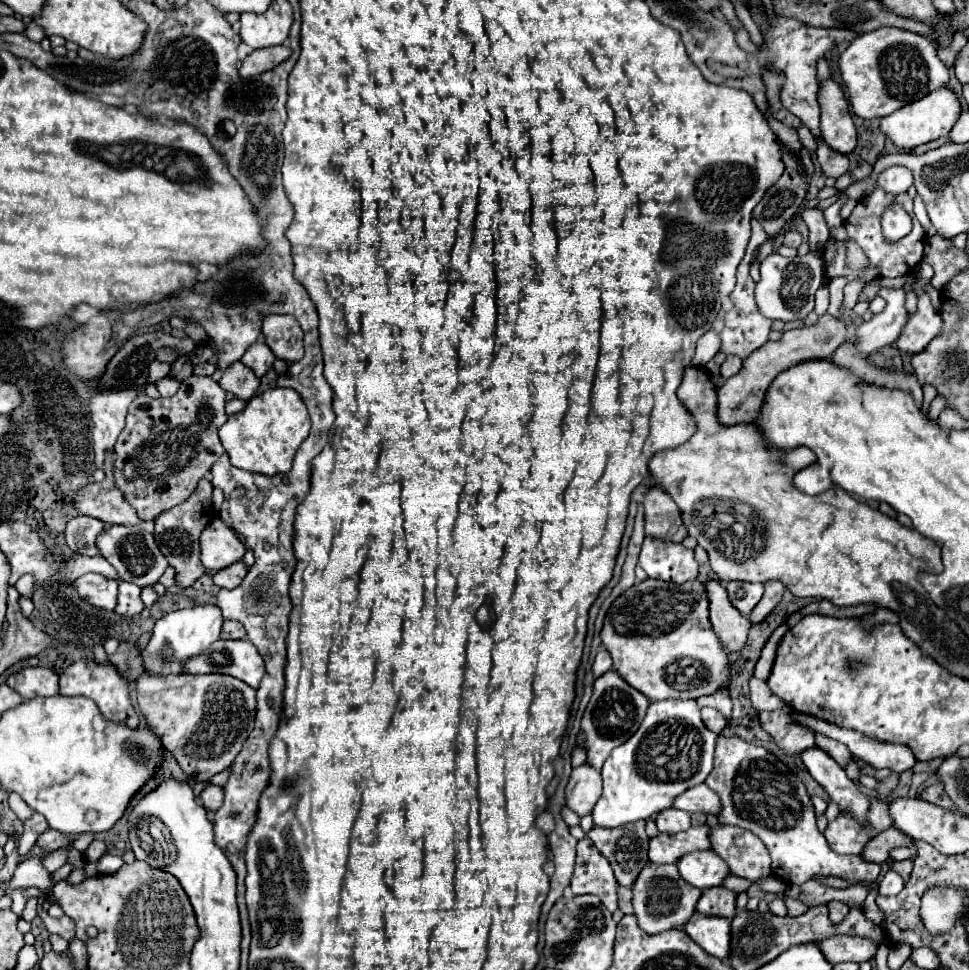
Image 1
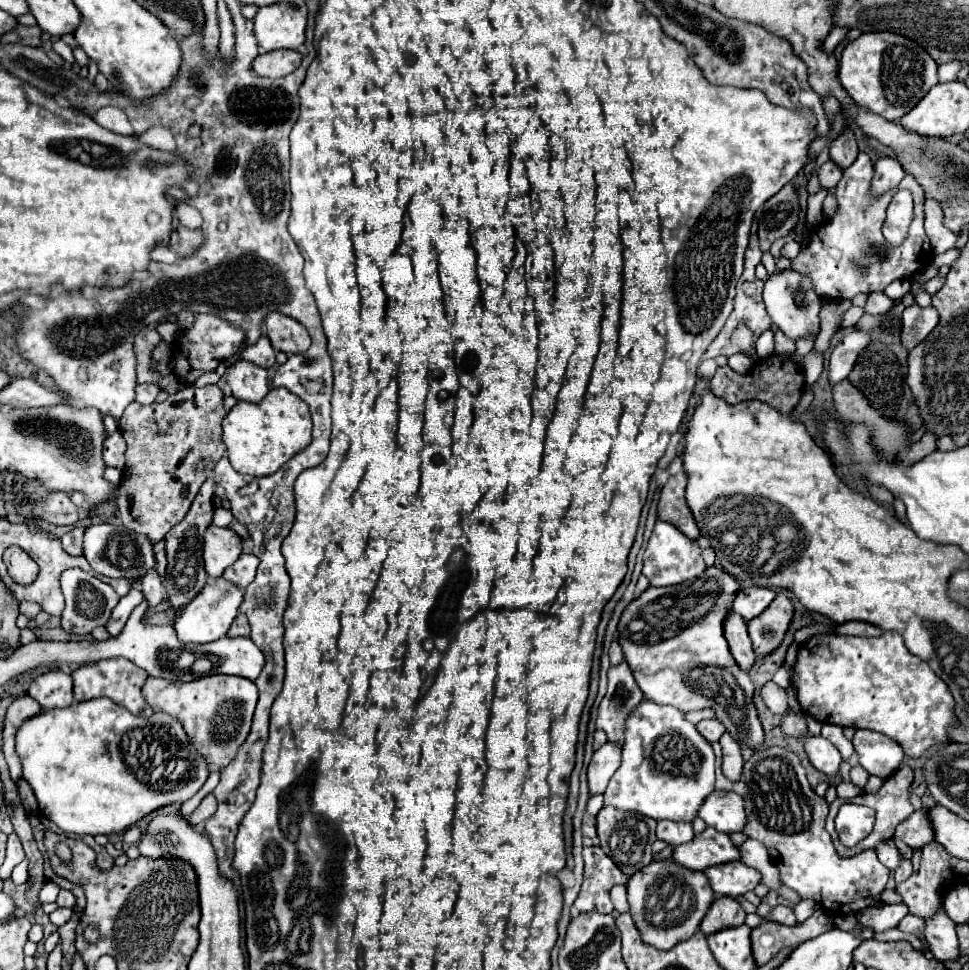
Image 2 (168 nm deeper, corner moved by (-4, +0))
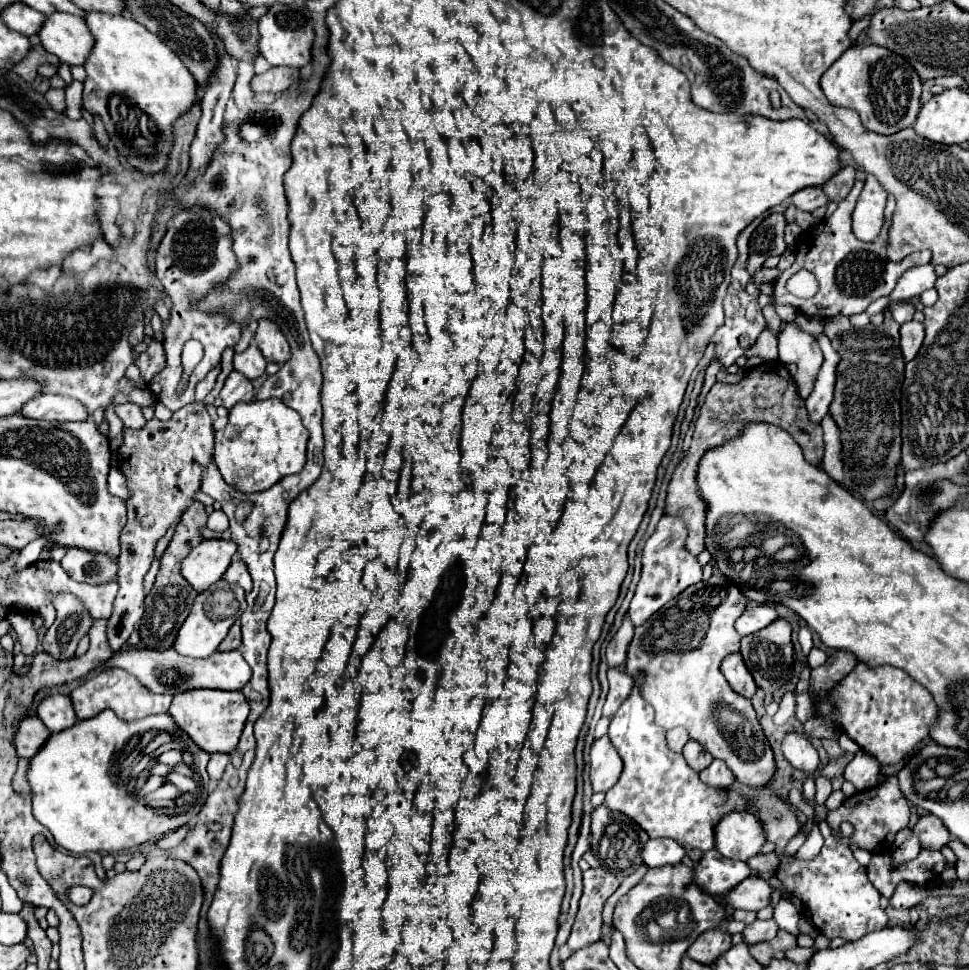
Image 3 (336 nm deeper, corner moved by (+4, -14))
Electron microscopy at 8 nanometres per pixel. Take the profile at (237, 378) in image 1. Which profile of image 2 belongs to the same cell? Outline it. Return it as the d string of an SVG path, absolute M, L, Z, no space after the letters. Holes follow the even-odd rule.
M244 359L228 367L228 385L238 401L250 403L258 403L260 397L264 397L270 391L266 369L256 367Z

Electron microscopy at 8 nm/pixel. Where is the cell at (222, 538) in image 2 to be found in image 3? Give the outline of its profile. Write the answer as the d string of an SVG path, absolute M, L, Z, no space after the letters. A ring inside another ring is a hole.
M204 539L182 561L182 577L200 593L218 583L226 573L232 557L236 555L236 543L224 539Z

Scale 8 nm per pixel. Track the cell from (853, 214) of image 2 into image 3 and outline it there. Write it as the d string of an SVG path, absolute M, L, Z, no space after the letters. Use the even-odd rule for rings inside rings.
M856 180L850 195L838 203L838 209L830 215L830 219L826 219L826 221L822 219L822 223L818 223L816 227L812 227L800 235L800 239L794 245L796 261L776 281L776 289L774 289L776 303L792 305L796 311L802 311L804 315L818 317L818 319L828 319L834 315L850 317L850 315L866 311L872 301L890 295L892 289L896 287L898 277L906 269L910 269L914 265L924 265L930 261L930 251L912 253L912 255L904 257L900 263L890 263L886 259L886 255L884 255L886 235L888 235L888 227L890 227L890 219L892 219L892 211L894 211L892 195L888 197L888 205L884 211L884 227L880 231L880 239L876 239L874 243L864 243L864 241L856 239L856 235L850 229L850 215L854 211L863 186L863 182ZM800 269L808 269L818 281L818 293L810 299L798 299L786 291L786 281Z

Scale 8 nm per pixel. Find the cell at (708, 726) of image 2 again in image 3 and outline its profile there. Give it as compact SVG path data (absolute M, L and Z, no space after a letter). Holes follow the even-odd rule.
M688 741L688 743L684 745L682 755L684 755L684 759L688 761L688 765L690 765L694 771L698 771L698 773L712 763L712 755L710 755L700 743L696 743L696 741Z

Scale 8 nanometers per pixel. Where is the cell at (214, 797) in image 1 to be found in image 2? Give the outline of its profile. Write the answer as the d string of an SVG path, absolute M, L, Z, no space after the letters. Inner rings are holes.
M210 793L210 795L206 795L204 799L202 799L202 803L194 809L194 813L190 815L190 823L194 825L194 827L202 827L202 823L208 819L208 817L212 817L212 813L216 813L216 797L214 797L214 793Z

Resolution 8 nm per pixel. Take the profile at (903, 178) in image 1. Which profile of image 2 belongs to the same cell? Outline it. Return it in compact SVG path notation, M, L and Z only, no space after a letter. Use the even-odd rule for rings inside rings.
M882 157L876 161L874 165L874 179L872 179L872 189L876 189L876 193L888 191L888 189L896 189L898 183L904 179L904 167L892 159L892 157Z

